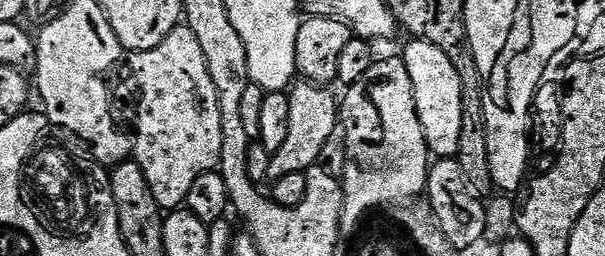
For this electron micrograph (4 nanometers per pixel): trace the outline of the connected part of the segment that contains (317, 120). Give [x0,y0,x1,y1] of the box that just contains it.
[270,82,340,180]

